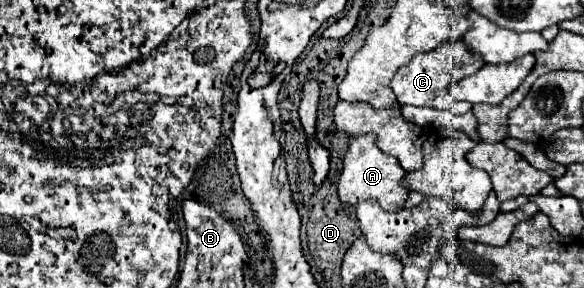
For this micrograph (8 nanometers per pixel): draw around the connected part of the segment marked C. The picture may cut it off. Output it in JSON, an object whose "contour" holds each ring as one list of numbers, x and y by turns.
{"contour":[[464,40,456,42,444,42,442,46,430,50,430,52,420,52,416,54,408,64,398,68,396,76,390,82,392,92,396,94,396,100,400,104,412,104,412,106,430,106,430,108,440,108,448,110,452,114,466,114,472,106,468,102,460,102,452,96,450,84,462,80,464,76,474,74,482,66,482,58,476,56,474,52,468,50]]}

